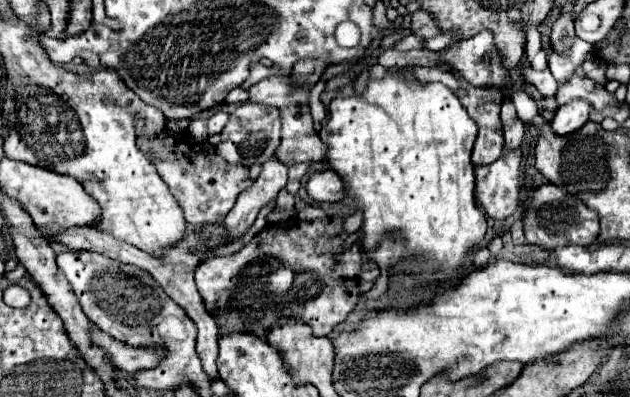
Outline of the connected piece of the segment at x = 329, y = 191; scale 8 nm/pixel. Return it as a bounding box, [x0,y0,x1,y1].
[307,170,347,204]

